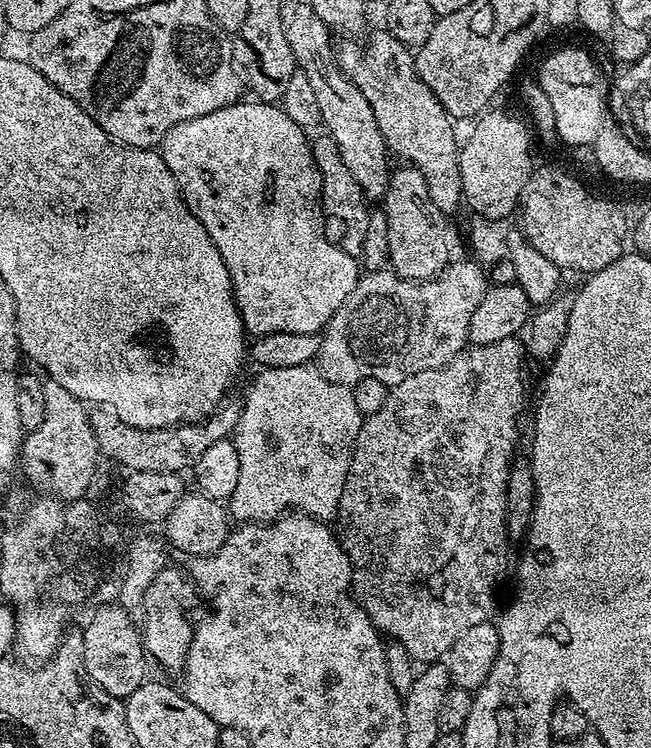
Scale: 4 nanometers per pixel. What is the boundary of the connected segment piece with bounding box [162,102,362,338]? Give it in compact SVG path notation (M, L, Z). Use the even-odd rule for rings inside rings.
M237 102L222 110L214 110L202 118L190 118L186 122L174 126L166 134L162 145L162 155L170 174L174 174L176 184L184 197L184 205L195 214L198 222L202 222L202 226L206 226L206 234L210 234L214 246L218 246L218 254L222 254L222 262L226 262L226 270L230 272L232 279L232 293L244 323L245 333L256 338L274 334L275 331L297 331L298 334L319 333L327 327L334 317L335 311L349 297L351 290L360 280L362 269L357 257L346 254L338 245L332 244L328 240L325 225L322 223L322 212L318 207L320 203L320 175L318 174L318 166L312 157L309 133L300 128L298 122L290 122L283 107L277 106L275 103L244 103Z

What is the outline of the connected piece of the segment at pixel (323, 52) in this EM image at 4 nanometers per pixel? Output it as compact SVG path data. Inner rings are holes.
M308 2L294 5L289 12L287 9L283 13L282 19L286 42L290 42L290 50L296 59L296 67L306 74L306 78L310 78L310 86L318 98L320 124L323 127L328 127L325 128L327 135L332 136L334 142L338 142L338 154L342 154L342 162L346 162L346 170L350 170L354 182L358 182L358 186L364 191L365 197L372 202L375 200L376 202L383 201L390 175L390 163L388 164L390 153L387 146L384 145L382 130L378 130L378 122L374 122L374 112L370 110L370 102L366 102L366 98L362 98L362 92L354 86L354 82L350 82L345 72L338 66L334 66L333 33L324 25L322 18L318 18L318 14L314 14L312 5Z

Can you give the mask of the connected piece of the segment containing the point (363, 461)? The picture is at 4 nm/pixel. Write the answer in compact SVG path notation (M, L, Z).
M513 338L469 347L450 358L445 365L423 370L389 387L382 410L378 410L378 414L363 417L358 438L354 442L352 461L346 474L346 486L342 490L338 513L338 521L344 527L338 532L338 539L352 563L352 594L366 610L373 626L389 641L406 646L412 659L417 662L443 661L454 642L458 642L458 638L462 638L462 634L466 634L470 626L489 623L497 611L496 583L508 564L508 544L510 545L506 527L506 482L513 459L517 455L516 439L520 436L520 415L524 412L524 403L527 400L529 403L530 400L528 380L524 377L526 348L518 341L519 339Z

